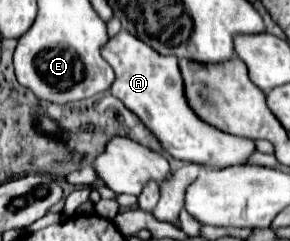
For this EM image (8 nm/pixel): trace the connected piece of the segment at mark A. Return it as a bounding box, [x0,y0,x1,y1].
[102,30,254,168]

